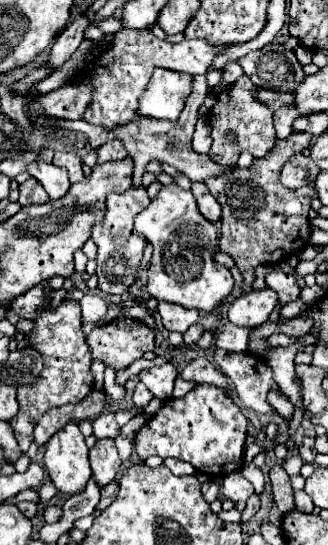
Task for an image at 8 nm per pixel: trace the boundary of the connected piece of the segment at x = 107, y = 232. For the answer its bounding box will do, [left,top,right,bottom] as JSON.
[92,188,150,294]

